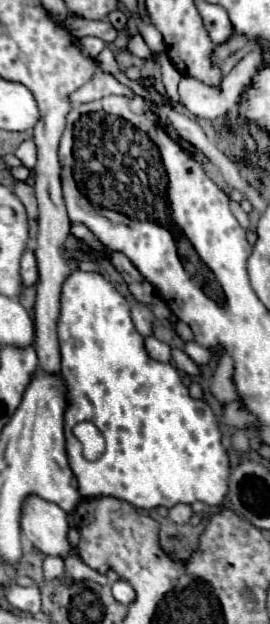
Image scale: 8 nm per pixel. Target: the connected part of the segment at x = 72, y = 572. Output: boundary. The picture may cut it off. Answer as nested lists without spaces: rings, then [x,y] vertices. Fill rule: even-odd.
[[[68,555],[64,559],[66,563],[66,571],[64,571],[64,581],[80,581],[80,579],[90,579],[90,581],[98,581],[98,583],[106,583],[106,575],[100,575],[98,571],[86,567],[78,557],[74,555]]]

